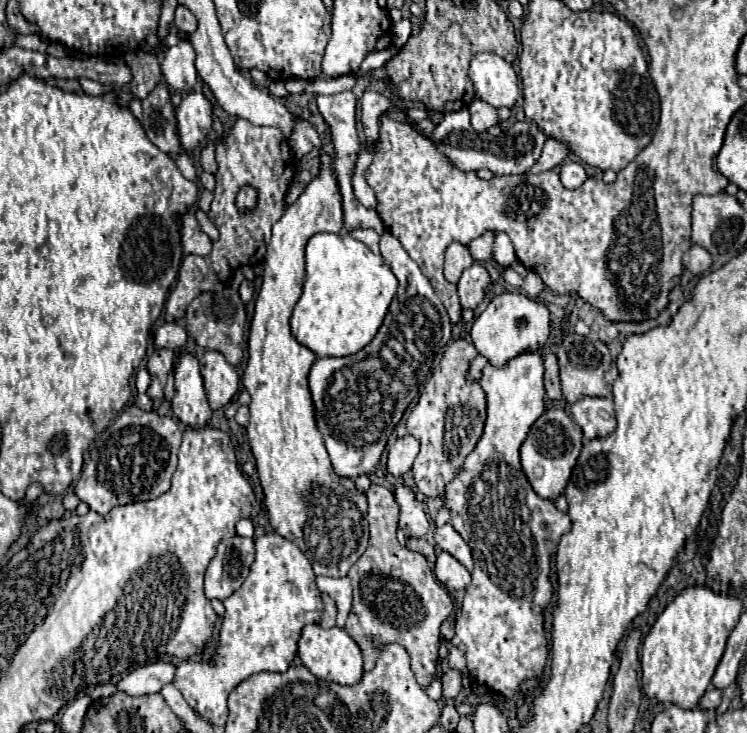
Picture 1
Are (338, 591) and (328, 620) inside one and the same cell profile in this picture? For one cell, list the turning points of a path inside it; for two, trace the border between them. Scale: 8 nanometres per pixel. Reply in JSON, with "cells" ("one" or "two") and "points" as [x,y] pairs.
{"cells":"two","points":[[321,593],[328,594],[328,596],[330,596],[330,598],[332,598],[332,600],[336,603],[336,626]]}

